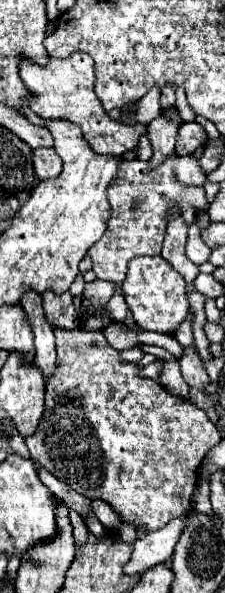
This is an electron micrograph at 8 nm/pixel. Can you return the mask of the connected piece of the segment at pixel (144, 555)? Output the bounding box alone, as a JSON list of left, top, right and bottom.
[124,509,194,575]

